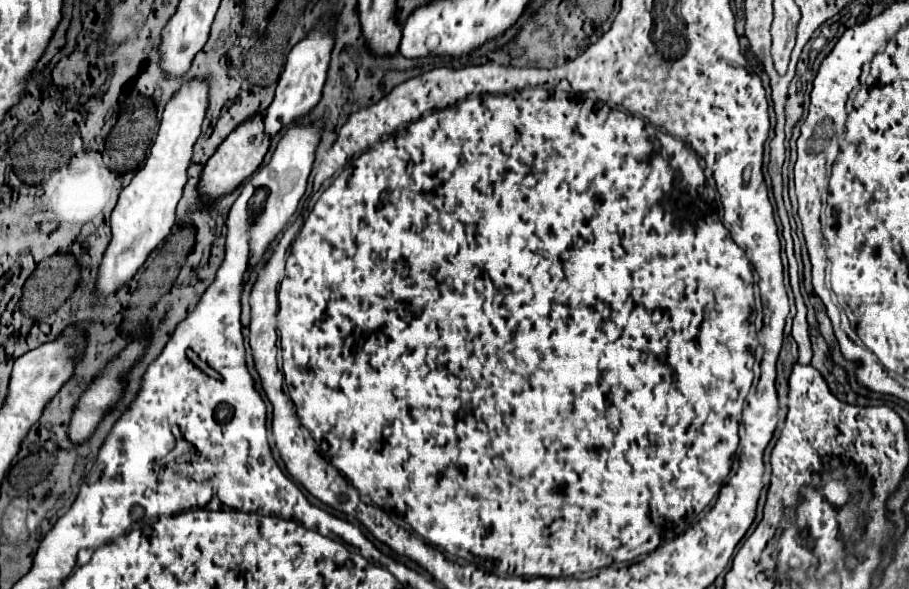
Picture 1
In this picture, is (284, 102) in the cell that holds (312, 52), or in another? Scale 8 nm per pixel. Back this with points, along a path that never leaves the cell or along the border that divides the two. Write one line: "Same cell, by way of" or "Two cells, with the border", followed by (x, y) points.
Same cell, by way of (303, 80)

